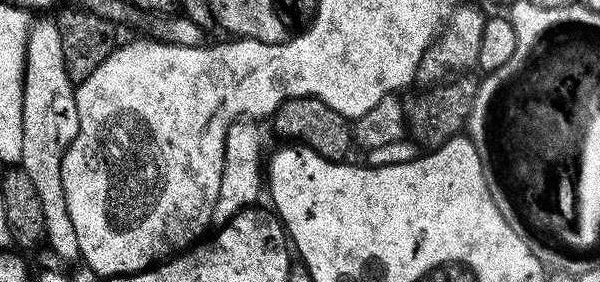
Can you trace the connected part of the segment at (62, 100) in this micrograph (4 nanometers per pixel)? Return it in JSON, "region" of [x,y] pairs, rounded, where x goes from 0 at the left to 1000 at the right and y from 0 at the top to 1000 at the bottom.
{"region":[[[72,64],[53,89],[52,110],[45,121],[45,238],[38,245],[38,408],[35,411],[35,553],[32,574],[35,599],[48,624],[48,638],[55,638],[55,670],[62,681],[62,709],[68,716],[68,766],[72,770],[72,837],[77,869],[85,869],[85,887],[105,929],[127,926],[132,915],[132,869],[128,865],[128,823],[122,812],[122,780],[115,780],[115,730],[108,723],[108,681],[102,667],[102,582],[108,539],[115,525],[115,511],[128,482],[128,454],[132,450],[132,415],[128,411],[128,369],[125,365],[127,309],[122,301],[118,277],[112,262],[112,245],[105,223],[105,188],[102,184],[102,128],[98,124],[98,82],[78,64]]]}

